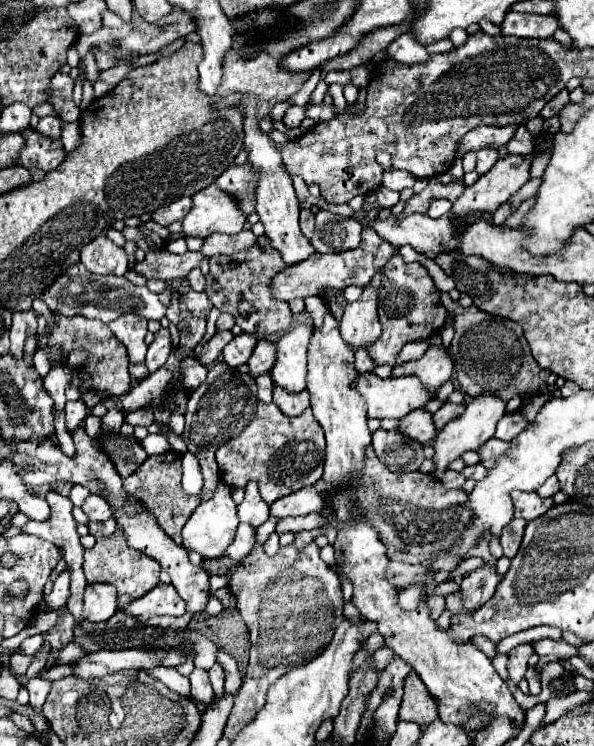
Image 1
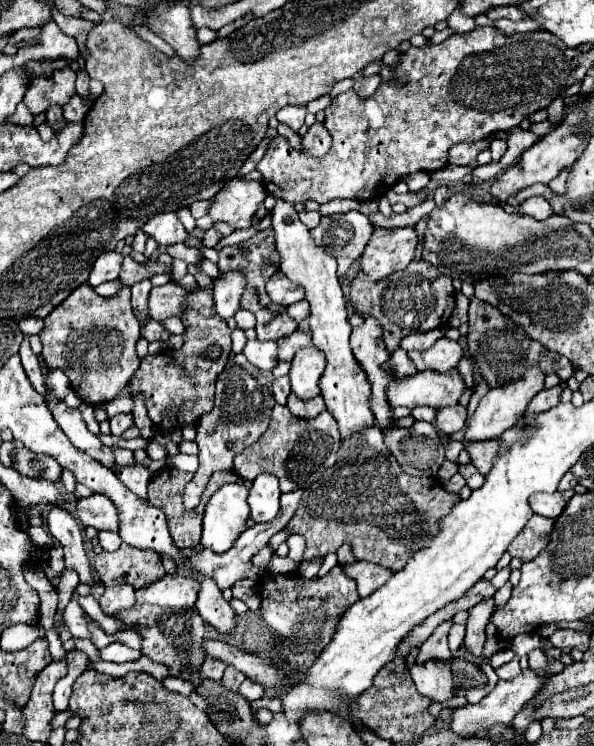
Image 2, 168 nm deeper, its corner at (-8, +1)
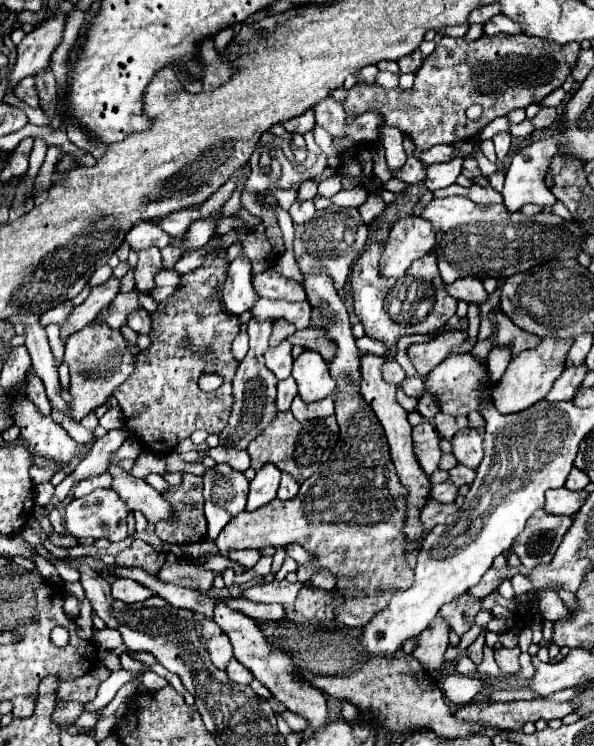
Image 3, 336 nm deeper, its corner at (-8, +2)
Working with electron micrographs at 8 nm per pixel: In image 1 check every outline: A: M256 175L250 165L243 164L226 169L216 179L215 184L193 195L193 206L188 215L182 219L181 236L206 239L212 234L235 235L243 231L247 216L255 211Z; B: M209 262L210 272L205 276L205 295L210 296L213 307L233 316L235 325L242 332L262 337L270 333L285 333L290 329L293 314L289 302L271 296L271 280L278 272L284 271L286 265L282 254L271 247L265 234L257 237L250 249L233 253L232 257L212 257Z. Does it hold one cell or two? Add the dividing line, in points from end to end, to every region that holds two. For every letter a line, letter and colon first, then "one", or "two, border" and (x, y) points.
A: two, border (215, 184), (232, 199), (247, 215)
B: one

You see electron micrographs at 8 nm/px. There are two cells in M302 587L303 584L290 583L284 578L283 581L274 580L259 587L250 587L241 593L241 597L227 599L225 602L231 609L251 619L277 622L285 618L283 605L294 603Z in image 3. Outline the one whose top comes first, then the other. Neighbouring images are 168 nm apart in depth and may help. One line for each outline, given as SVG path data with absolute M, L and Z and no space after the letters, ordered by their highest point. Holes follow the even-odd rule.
M284 578L283 581L274 580L259 587L250 587L241 593L241 598L253 603L289 605L295 602L302 587L303 584L290 583Z
M241 597L227 599L225 602L231 606L231 609L262 622L277 622L285 618L284 607L278 603L253 603Z

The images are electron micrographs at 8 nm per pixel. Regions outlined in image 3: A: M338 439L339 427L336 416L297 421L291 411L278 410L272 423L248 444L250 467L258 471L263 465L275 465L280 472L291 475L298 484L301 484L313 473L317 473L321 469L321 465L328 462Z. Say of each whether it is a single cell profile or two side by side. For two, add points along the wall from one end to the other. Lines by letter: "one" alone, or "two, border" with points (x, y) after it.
A: one

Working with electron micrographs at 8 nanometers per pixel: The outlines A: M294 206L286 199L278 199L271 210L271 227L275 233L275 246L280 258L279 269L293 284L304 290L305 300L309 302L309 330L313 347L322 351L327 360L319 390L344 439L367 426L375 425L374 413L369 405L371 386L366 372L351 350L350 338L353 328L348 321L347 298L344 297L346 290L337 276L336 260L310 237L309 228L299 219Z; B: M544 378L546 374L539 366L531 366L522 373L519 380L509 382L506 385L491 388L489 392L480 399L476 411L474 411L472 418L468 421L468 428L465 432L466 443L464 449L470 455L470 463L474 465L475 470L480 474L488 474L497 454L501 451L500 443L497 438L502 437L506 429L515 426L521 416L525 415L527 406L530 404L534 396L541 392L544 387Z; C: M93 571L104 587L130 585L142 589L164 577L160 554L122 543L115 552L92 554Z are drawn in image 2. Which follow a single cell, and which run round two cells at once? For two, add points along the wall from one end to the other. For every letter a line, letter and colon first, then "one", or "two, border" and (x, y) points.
A: one
B: two, border (496, 439), (474, 440), (466, 444)
C: one

